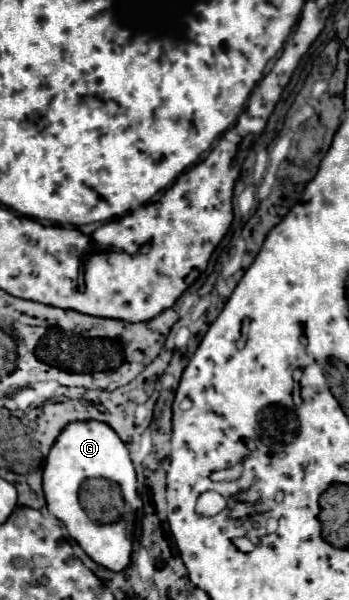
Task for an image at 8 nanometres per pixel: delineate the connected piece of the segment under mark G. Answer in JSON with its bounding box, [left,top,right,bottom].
[42,420,142,572]

